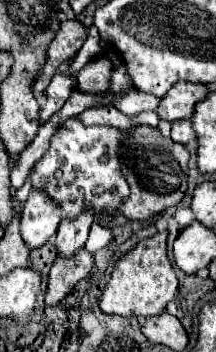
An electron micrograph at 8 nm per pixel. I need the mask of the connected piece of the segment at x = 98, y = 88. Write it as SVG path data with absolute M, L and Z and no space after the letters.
M104 53L98 55L96 59L92 59L90 63L86 63L76 73L79 91L88 94L106 91L106 85L110 79L110 69L112 69L112 61Z

